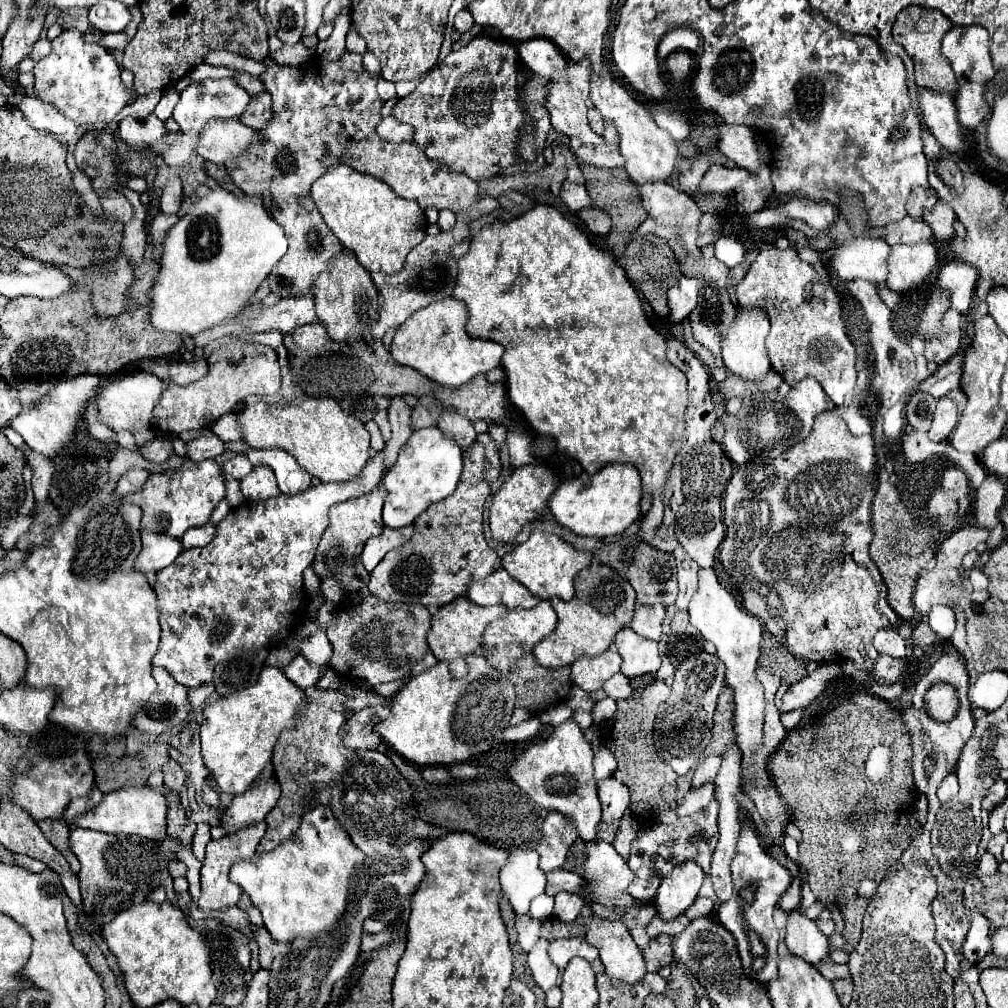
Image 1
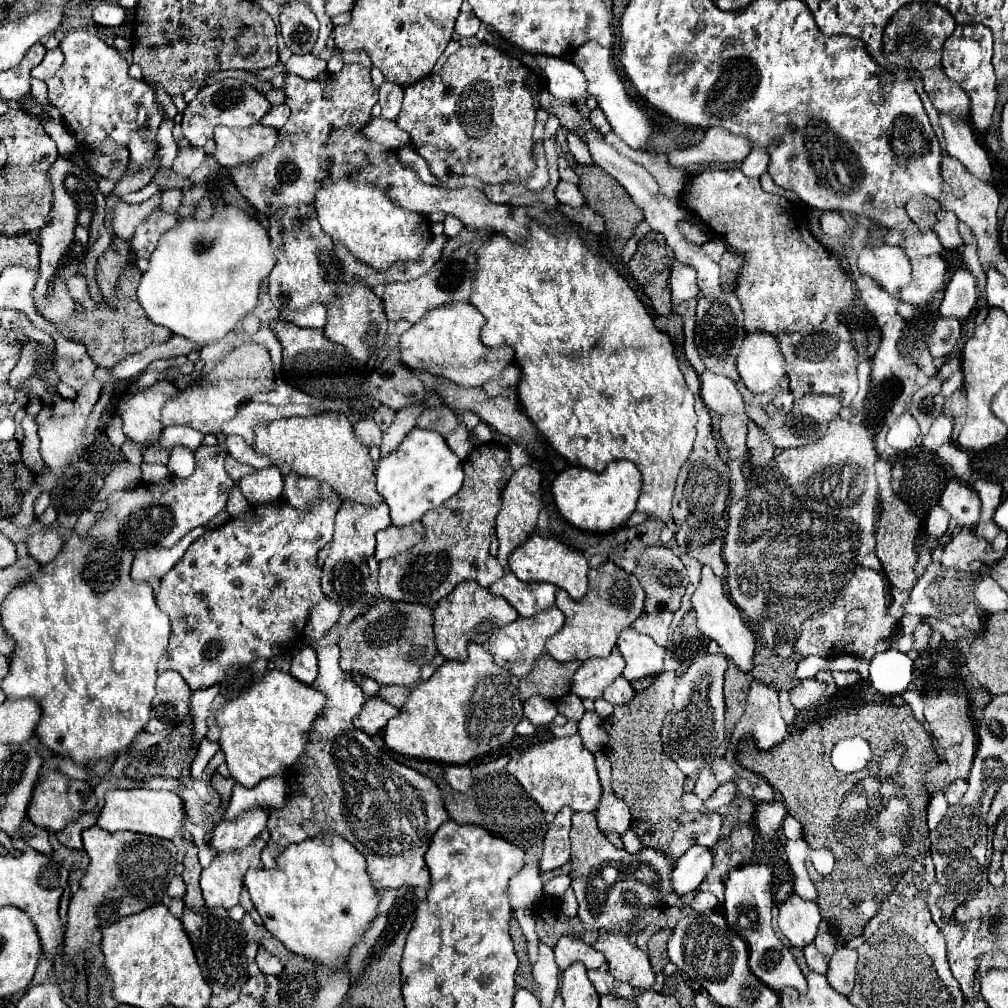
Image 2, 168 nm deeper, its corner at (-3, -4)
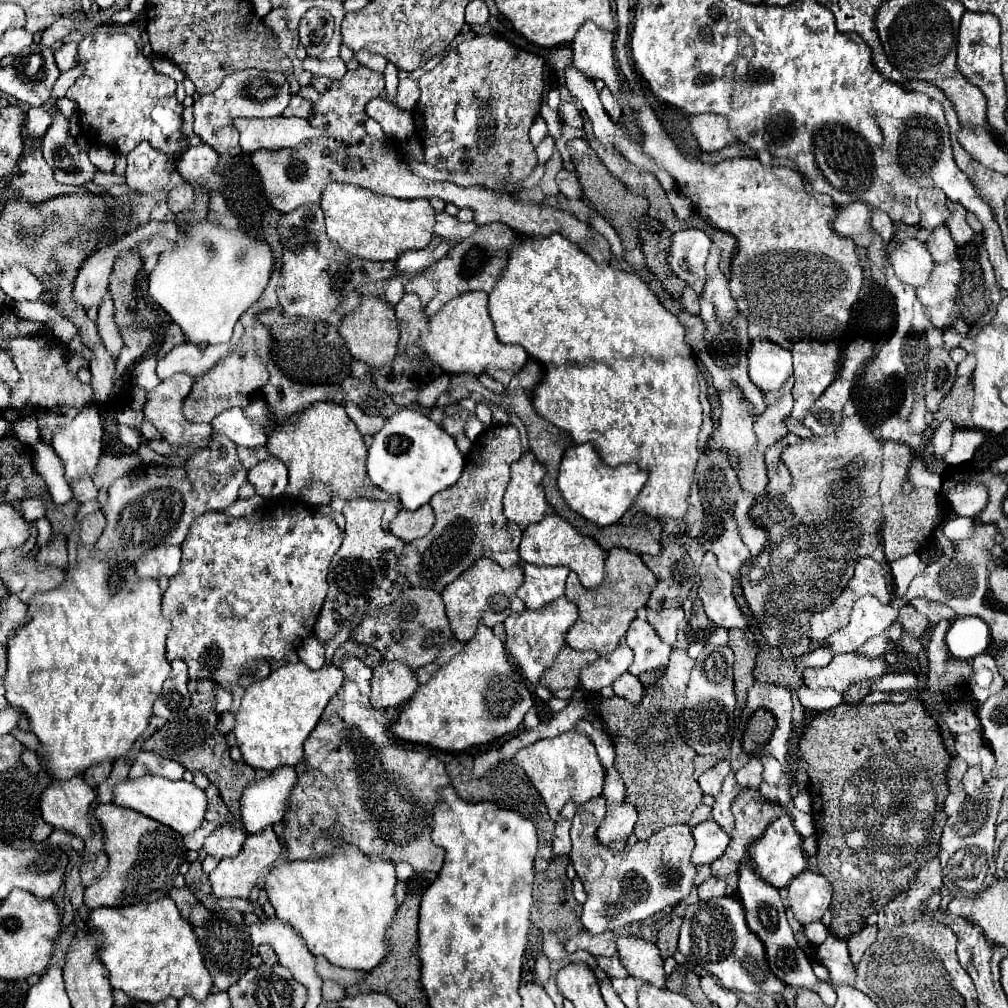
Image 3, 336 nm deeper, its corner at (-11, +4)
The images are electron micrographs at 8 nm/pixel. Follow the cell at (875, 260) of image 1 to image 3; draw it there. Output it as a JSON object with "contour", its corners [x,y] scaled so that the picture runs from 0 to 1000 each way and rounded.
{"contour":[[[901,236],[895,240],[895,244],[889,244],[889,248],[883,250],[883,260],[891,278],[907,286],[917,284],[927,266],[927,258],[919,242],[911,240],[909,236]]]}

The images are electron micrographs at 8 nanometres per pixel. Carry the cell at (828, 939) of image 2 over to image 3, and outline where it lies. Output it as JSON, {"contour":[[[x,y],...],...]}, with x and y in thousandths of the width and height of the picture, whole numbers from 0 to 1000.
{"contour":[[[823,927],[810,942],[810,950],[813,956],[817,956],[823,964],[825,976],[841,976],[847,978],[849,974],[849,960],[843,954],[839,933],[829,931]]]}

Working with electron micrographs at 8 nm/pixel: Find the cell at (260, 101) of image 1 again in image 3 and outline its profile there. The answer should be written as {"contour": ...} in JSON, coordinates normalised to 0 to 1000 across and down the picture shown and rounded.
{"contour":[[[290,95],[286,107],[282,109],[282,115],[298,115],[298,117],[308,117],[310,113],[310,101],[300,97],[300,95]]]}

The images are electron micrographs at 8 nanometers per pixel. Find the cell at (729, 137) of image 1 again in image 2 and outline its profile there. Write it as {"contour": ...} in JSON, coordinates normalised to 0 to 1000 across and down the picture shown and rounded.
{"contour":[[[704,127],[700,137],[683,147],[683,149],[668,149],[663,153],[666,163],[681,166],[685,163],[704,163],[706,161],[738,161],[746,149],[746,141],[736,133],[730,135],[718,127]]]}

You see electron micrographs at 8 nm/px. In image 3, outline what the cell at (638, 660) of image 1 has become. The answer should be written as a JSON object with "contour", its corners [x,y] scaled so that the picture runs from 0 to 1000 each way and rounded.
{"contour":[[[635,604],[631,613],[625,617],[621,637],[629,645],[629,657],[623,663],[625,669],[635,671],[641,665],[659,663],[663,659],[667,643],[661,637],[657,637],[649,623],[643,619],[641,604]]]}

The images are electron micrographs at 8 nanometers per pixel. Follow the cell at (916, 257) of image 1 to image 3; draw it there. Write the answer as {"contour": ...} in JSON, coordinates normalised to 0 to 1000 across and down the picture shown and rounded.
{"contour":[[[940,258],[935,262],[927,262],[923,280],[917,286],[911,286],[911,296],[917,302],[935,302],[944,300],[950,296],[952,280],[956,280],[954,274],[954,262],[952,258]]]}

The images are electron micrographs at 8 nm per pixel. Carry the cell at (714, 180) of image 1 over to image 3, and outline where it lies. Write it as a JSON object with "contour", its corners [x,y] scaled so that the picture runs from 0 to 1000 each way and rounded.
{"contour":[[[627,89],[625,107],[631,109],[631,119],[637,127],[635,147],[647,157],[655,167],[659,167],[669,179],[673,188],[687,198],[688,208],[702,216],[706,224],[726,232],[730,236],[730,250],[726,256],[726,272],[724,272],[724,290],[730,298],[732,308],[742,317],[742,333],[760,335],[776,345],[780,345],[780,337],[786,339],[788,353],[788,375],[790,381],[786,385],[788,405],[784,415],[794,419],[798,411],[806,405],[808,397],[829,377],[833,369],[833,333],[839,329],[843,310],[847,300],[851,298],[851,290],[855,286],[855,264],[849,256],[847,238],[837,236],[825,228],[825,220],[831,212],[829,206],[821,206],[812,202],[798,187],[796,175],[786,167],[764,167],[756,165],[752,157],[726,157],[714,163],[698,163],[694,159],[681,159],[675,149],[669,145],[665,135],[657,129],[651,113],[639,95]]]}

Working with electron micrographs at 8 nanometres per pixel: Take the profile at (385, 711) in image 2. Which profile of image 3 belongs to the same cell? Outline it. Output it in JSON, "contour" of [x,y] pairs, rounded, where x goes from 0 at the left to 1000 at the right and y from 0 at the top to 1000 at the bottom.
{"contour":[[[377,657],[369,671],[367,696],[371,702],[399,700],[415,683],[413,669],[399,657]]]}

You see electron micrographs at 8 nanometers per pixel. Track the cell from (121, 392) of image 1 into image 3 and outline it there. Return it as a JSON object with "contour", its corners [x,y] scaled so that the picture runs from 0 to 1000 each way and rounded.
{"contour":[[[175,371],[173,375],[159,379],[153,387],[147,389],[147,397],[143,401],[143,413],[155,423],[155,427],[163,433],[165,438],[175,440],[175,442],[188,440],[188,448],[194,448],[194,444],[198,444],[198,440],[208,435],[210,423],[208,421],[187,419],[183,415],[183,411],[181,411],[181,399],[183,399],[185,391],[188,389],[188,385],[190,385],[190,375],[187,371]]]}

